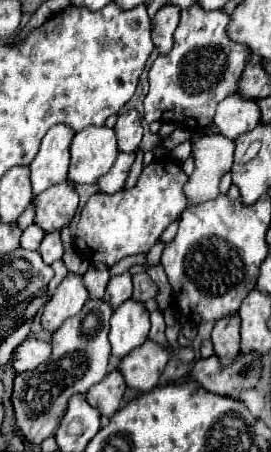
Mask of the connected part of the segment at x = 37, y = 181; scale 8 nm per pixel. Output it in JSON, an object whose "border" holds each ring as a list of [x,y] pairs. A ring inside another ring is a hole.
{"border":[[[54,125],[44,135],[38,155],[28,165],[34,195],[46,191],[52,185],[58,185],[60,181],[66,181],[72,137],[74,133],[72,129],[66,129],[66,125]]]}

